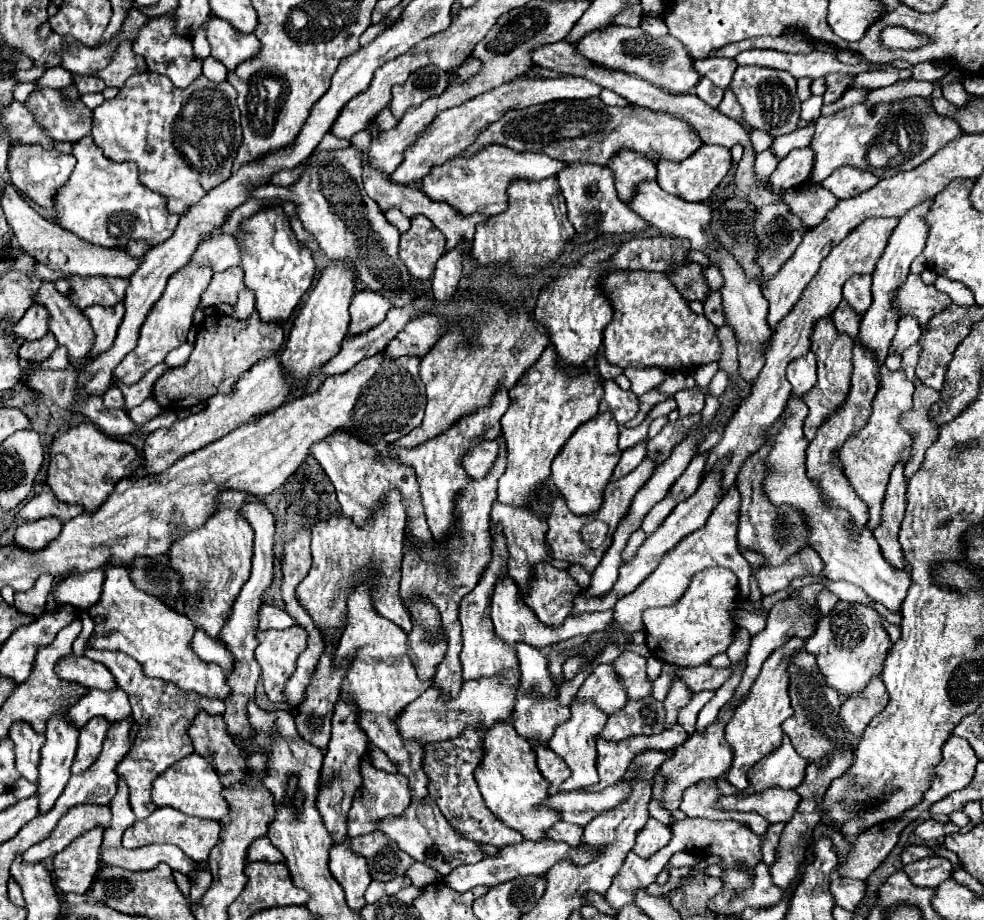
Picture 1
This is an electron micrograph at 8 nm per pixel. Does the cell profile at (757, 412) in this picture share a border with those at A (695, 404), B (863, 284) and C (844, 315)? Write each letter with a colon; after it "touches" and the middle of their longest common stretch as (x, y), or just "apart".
A: apart
B: touches (851, 278)
C: touches (836, 307)

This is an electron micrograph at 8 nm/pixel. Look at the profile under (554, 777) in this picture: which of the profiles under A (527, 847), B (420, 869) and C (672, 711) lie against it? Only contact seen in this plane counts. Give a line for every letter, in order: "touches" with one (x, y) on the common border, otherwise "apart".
A: apart
B: apart
C: apart

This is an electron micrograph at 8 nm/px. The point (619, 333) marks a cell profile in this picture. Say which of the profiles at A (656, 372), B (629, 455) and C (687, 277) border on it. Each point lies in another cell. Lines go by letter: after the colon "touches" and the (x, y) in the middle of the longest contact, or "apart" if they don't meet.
A: touches (646, 365)
B: apart
C: touches (675, 288)

